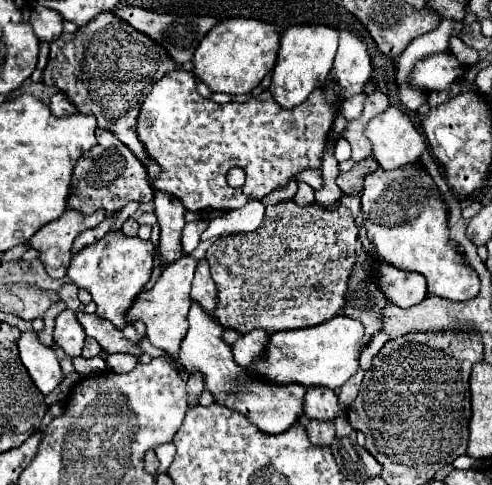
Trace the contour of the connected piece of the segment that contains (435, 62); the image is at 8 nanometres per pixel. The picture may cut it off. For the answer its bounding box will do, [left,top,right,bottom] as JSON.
[412,54,464,90]

